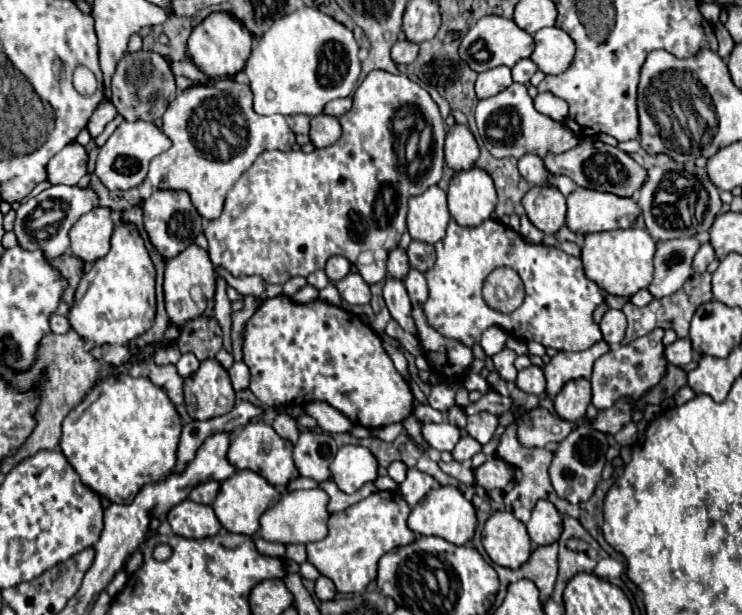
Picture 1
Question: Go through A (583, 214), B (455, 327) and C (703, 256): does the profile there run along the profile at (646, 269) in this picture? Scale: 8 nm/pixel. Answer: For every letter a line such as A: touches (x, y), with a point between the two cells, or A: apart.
A: touches (610, 229)
B: touches (592, 279)
C: apart

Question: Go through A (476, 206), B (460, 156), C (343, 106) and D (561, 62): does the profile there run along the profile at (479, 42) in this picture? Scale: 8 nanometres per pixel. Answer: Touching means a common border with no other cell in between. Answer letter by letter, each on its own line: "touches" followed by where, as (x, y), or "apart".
A: apart
B: apart
C: apart
D: touches (533, 46)

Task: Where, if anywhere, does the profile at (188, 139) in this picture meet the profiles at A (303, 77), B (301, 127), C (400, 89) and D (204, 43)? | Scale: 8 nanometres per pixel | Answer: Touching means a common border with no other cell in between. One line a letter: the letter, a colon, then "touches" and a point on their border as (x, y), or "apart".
A: touches (255, 110)
B: touches (289, 126)
C: touches (241, 174)
D: touches (221, 78)

